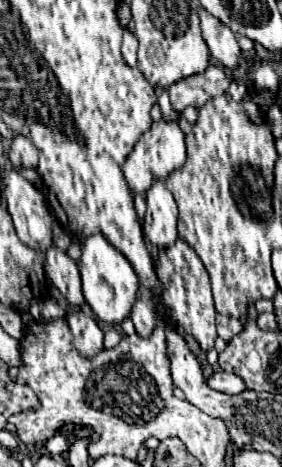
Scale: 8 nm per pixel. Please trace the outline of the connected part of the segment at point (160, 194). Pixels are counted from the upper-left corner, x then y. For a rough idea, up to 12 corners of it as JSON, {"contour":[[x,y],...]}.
{"contour":[[164,180],[146,192],[144,236],[156,248],[176,242],[178,206]]}

